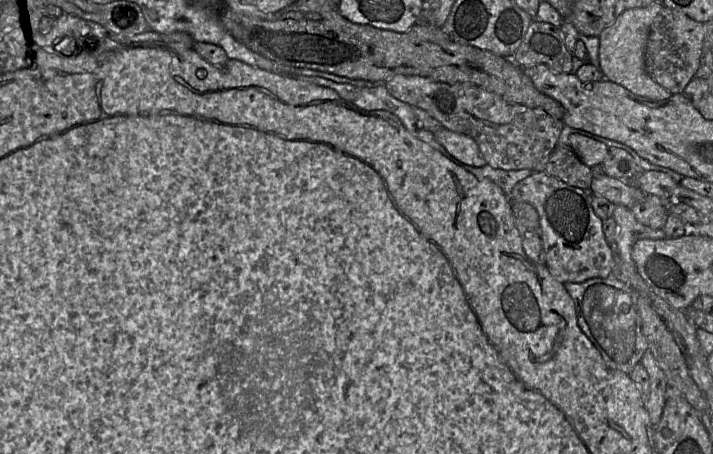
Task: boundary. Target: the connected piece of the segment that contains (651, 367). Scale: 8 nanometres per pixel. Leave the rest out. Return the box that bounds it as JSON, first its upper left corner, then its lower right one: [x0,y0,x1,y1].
[640,349,668,427]

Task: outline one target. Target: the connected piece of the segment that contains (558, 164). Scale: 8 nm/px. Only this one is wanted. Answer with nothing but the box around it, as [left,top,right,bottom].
[544,145,594,190]

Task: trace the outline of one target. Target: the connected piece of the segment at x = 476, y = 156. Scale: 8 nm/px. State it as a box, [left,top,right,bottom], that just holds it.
[433,129,487,167]

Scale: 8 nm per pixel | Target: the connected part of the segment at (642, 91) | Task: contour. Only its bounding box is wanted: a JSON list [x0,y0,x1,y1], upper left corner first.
[599,2,672,101]

